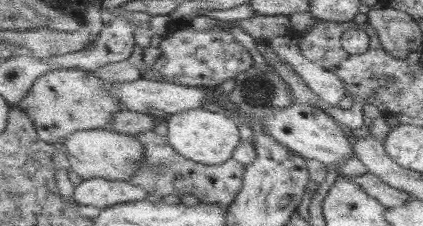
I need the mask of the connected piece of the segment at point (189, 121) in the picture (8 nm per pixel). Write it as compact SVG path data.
M194 109L172 115L167 121L170 127L169 138L171 145L183 156L202 164L225 164L234 158L237 146L241 140L241 130L235 120L221 112Z

